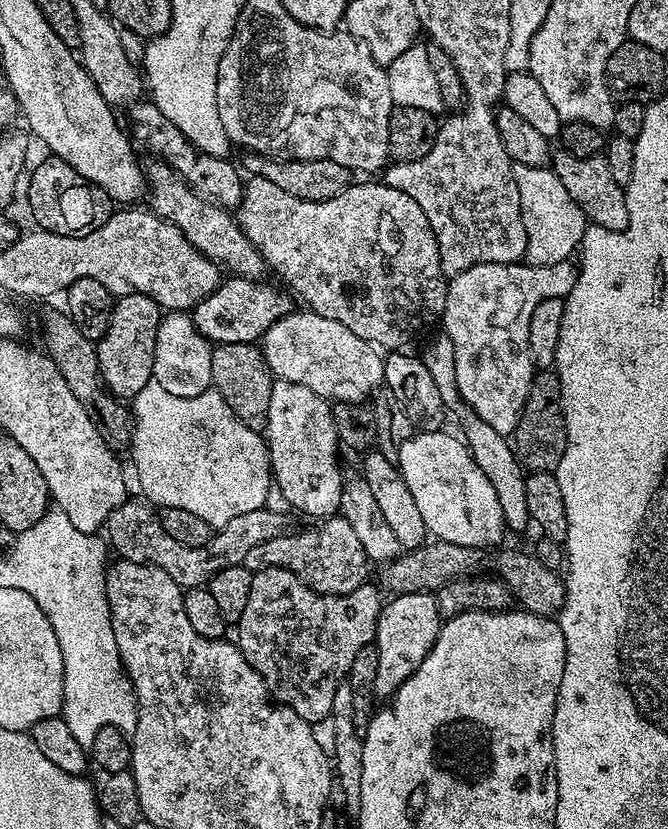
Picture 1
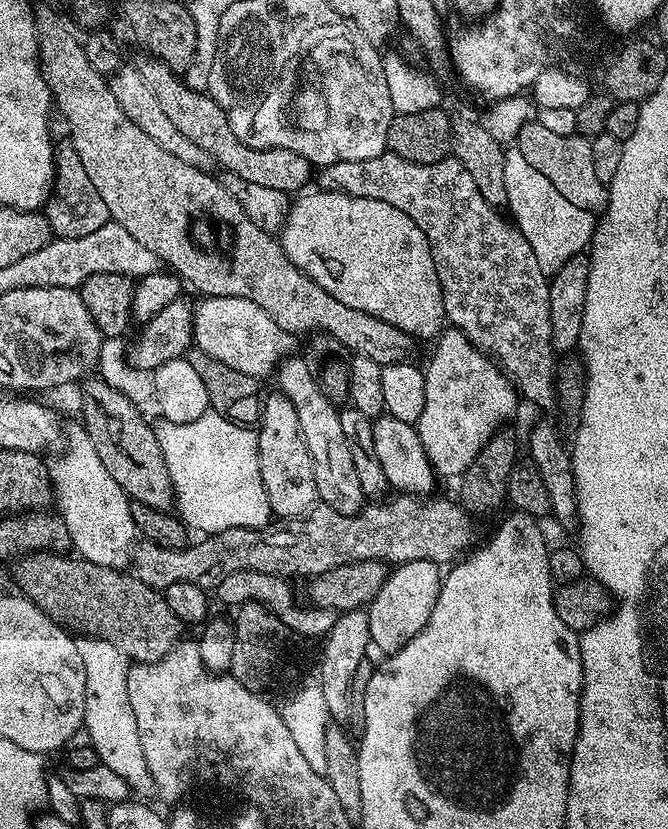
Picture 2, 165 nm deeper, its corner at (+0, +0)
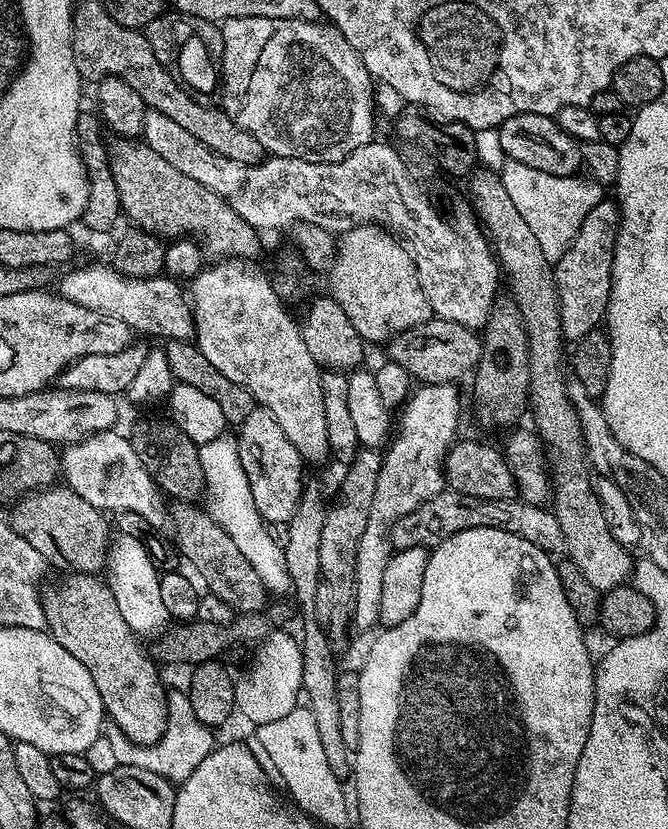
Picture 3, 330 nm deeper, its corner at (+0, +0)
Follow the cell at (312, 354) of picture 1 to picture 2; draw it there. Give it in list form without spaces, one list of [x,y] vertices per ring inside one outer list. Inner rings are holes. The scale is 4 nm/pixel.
[[[229,296],[203,297],[193,307],[193,343],[195,347],[210,358],[222,362],[234,370],[242,370],[242,374],[250,374],[257,378],[271,377],[277,371],[280,361],[287,360],[293,355],[297,337],[280,326],[256,302],[246,298],[230,298]]]

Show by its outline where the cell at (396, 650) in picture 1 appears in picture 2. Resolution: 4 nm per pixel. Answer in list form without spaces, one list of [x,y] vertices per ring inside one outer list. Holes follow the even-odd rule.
[[[419,560],[395,565],[389,571],[382,590],[378,590],[366,609],[371,647],[381,648],[384,654],[391,654],[406,646],[406,642],[410,642],[410,638],[414,638],[414,634],[418,634],[418,630],[422,630],[422,626],[430,622],[430,614],[434,614],[434,606],[438,602],[441,583],[442,568],[434,562]]]

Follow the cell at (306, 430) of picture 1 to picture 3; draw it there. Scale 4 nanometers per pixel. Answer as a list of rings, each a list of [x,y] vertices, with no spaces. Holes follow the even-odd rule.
[[[253,407],[237,432],[240,433],[235,433],[234,439],[238,446],[238,458],[242,462],[242,470],[246,472],[250,494],[254,494],[254,506],[258,506],[258,514],[269,525],[287,525],[294,510],[298,510],[300,496],[306,487],[305,461],[300,459],[294,442],[282,434],[282,426],[278,426],[275,418],[264,408]]]

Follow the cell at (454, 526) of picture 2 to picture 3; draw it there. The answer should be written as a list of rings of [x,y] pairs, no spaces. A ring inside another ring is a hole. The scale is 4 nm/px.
[[[445,490],[430,498],[418,510],[406,514],[392,529],[392,543],[397,549],[426,548],[434,549],[446,538],[471,528],[501,528],[510,534],[518,534],[526,538],[526,542],[534,542],[549,554],[563,553],[567,549],[566,538],[562,534],[562,526],[558,526],[555,511],[544,506],[526,504],[519,498],[511,500],[479,500],[473,496],[464,496],[460,492]]]

